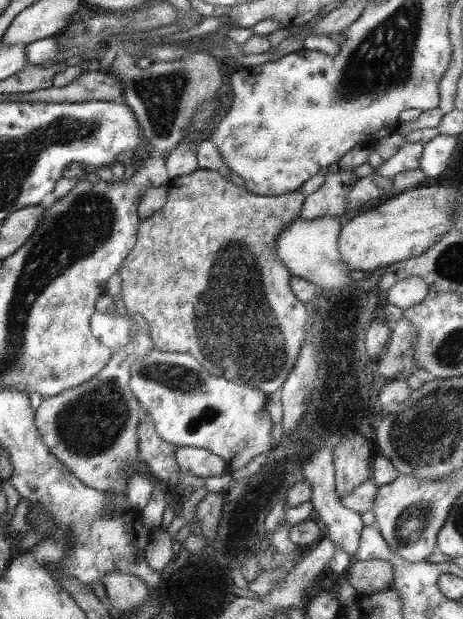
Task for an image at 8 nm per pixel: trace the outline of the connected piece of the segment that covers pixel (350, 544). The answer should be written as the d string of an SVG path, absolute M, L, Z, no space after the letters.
M322 448L314 453L310 453L310 456L305 460L306 464L301 466L301 473L306 481L311 486L311 497L309 500L310 506L312 506L313 519L316 523L320 522L324 528L326 528L326 536L324 538L340 546L340 550L343 550L351 558L355 554L355 550L358 548L360 540L361 530L363 529L362 520L360 514L344 508L340 504L339 496L335 491L335 478L333 473L333 460L332 449Z

